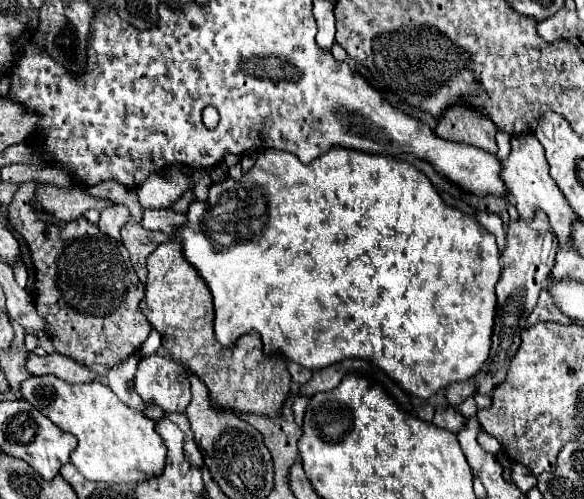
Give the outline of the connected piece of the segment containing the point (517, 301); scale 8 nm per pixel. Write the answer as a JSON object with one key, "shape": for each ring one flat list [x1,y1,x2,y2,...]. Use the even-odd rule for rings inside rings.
{"shape":[[537,212,533,220,515,220,507,226,507,248,501,254,503,272,497,282,497,316,493,330,493,346,491,356,481,368,481,372,473,378,475,382,503,382,507,376,507,368,521,344,521,332,525,330,527,316,533,312,539,300,539,292,543,290,551,268,555,266,557,254,557,236,549,228,549,220,545,220,543,212]]}

